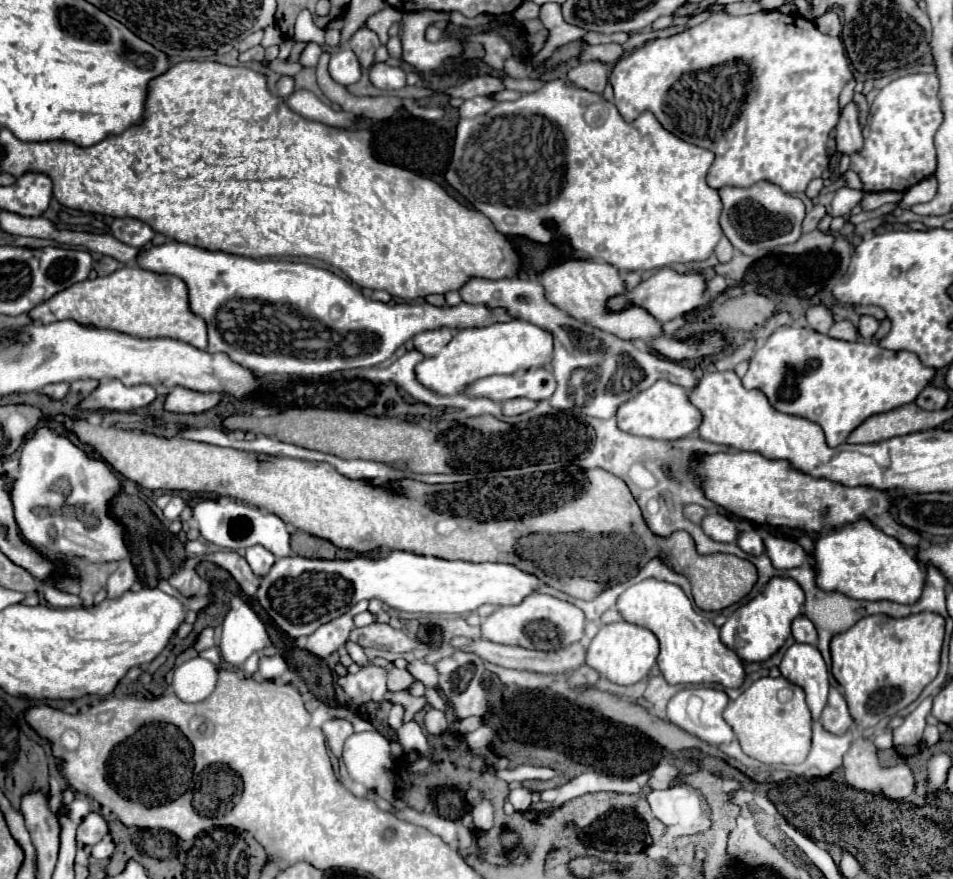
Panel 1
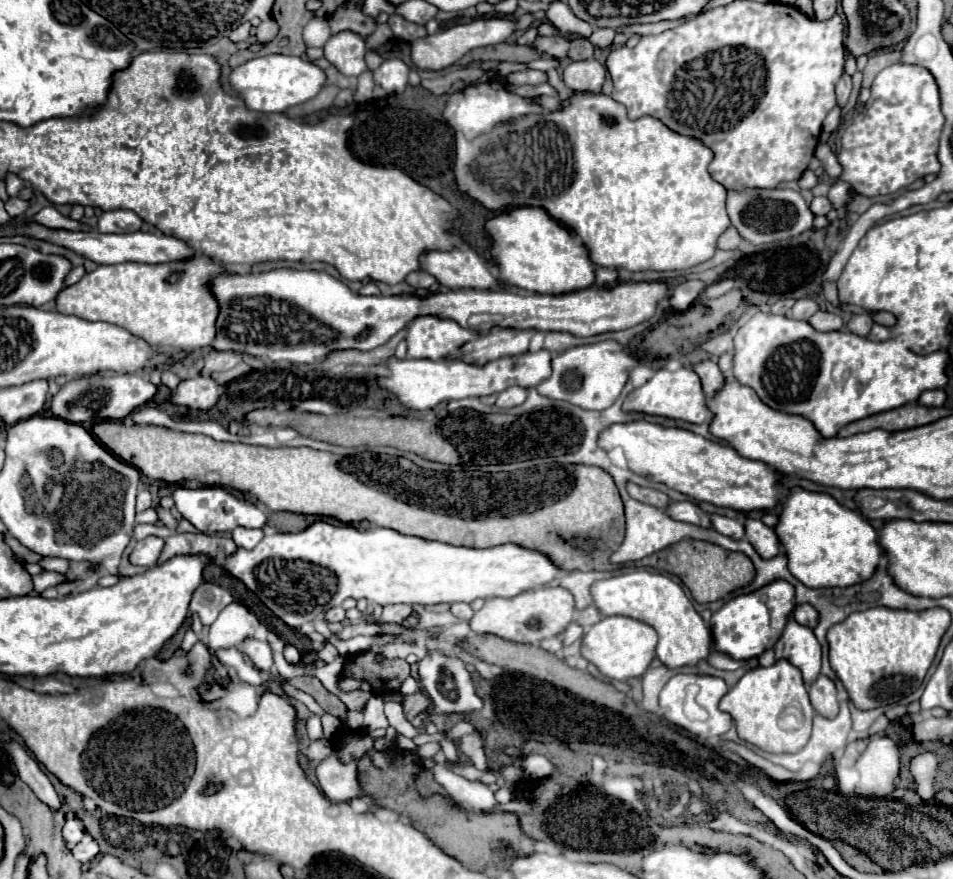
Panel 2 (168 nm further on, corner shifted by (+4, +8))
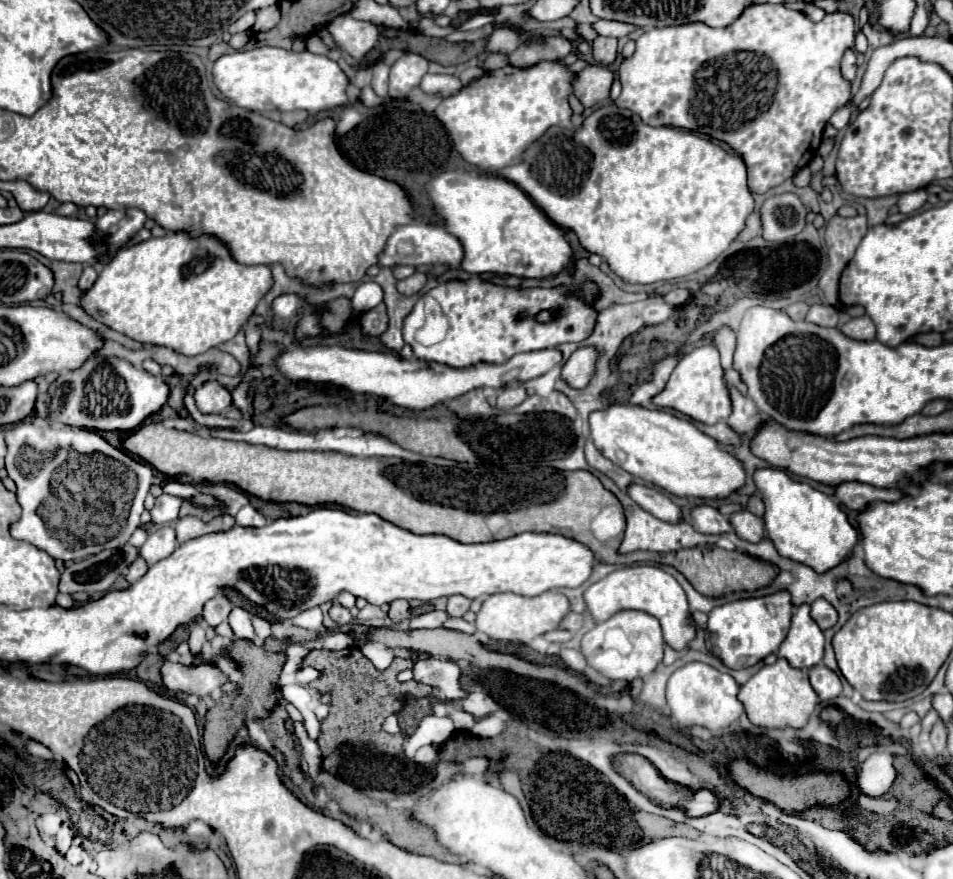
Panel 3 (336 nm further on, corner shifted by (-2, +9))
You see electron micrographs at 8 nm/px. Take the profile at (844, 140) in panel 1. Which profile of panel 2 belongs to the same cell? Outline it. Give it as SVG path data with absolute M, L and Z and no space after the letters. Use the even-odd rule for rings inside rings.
M843 72L843 76L839 78L837 86L835 86L835 92L837 92L837 104L839 106L845 106L849 96L851 96L851 76Z

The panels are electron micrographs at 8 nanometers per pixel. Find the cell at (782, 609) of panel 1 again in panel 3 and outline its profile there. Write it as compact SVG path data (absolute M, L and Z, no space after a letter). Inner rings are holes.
M785 589L767 597L749 597L719 605L709 613L707 647L729 669L751 667L779 649L789 631L791 615L793 615L793 603L789 591Z

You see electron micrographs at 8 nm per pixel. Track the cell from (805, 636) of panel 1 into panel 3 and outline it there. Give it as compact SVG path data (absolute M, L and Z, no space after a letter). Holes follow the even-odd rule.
M817 599L811 603L811 615L813 621L825 631L829 627L833 627L837 623L837 611L825 601L825 599Z

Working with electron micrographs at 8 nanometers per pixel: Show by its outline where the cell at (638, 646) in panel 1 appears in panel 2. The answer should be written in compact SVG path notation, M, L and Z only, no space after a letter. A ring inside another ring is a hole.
M607 616L585 632L581 654L589 662L593 662L603 676L611 680L629 680L641 678L645 674L651 660L655 658L655 644L657 632L653 630L653 626L627 616Z

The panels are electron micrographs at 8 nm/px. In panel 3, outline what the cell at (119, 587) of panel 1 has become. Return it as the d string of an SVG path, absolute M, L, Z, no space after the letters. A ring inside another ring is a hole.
M159 527L151 531L145 545L139 549L139 555L147 561L147 565L153 565L165 557L169 557L175 551L175 529L173 527Z

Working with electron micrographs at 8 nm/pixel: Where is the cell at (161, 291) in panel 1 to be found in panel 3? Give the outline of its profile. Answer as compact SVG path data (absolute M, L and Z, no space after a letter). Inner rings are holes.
M169 233L167 237L151 237L139 245L121 249L109 263L105 263L105 269L99 273L93 287L81 293L79 305L87 315L129 339L167 347L181 355L199 355L233 339L251 317L261 297L269 291L271 283L271 269L267 265L249 267L235 263L227 247L209 235L191 239L185 233Z

